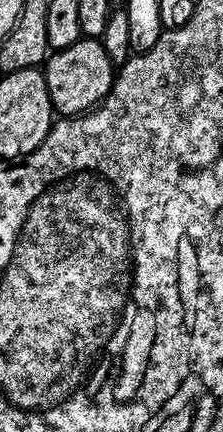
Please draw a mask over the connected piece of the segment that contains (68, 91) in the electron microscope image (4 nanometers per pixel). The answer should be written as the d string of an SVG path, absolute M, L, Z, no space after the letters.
M78 38L69 48L54 51L42 67L45 84L49 88L51 109L59 116L78 116L98 107L111 93L116 67L109 60L98 38Z

